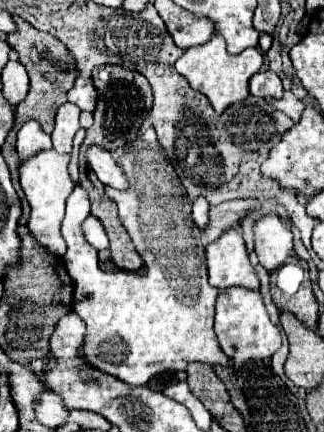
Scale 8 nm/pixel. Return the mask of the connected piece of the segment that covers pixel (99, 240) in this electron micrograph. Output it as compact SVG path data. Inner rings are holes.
M89 216L87 222L83 224L83 234L85 234L87 242L89 242L91 246L95 246L97 250L105 250L105 248L109 246L109 238L107 238L107 234L105 234L103 224L101 224L97 218L93 218L93 216Z

